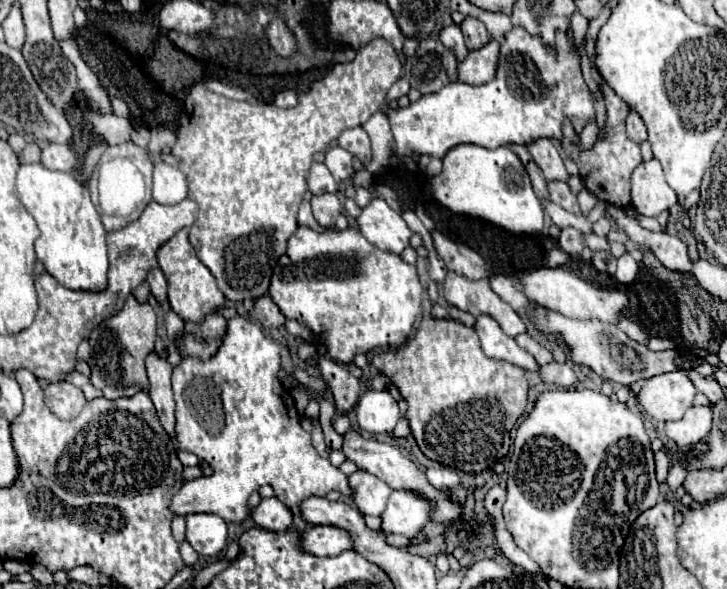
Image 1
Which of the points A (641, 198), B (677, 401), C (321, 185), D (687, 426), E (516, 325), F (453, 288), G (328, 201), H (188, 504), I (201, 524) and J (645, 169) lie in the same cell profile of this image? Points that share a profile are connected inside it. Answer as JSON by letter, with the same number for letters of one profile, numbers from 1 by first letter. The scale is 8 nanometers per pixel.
{"A":1,"B":2,"C":3,"D":4,"E":5,"F":5,"G":6,"H":7,"I":8,"J":1}

